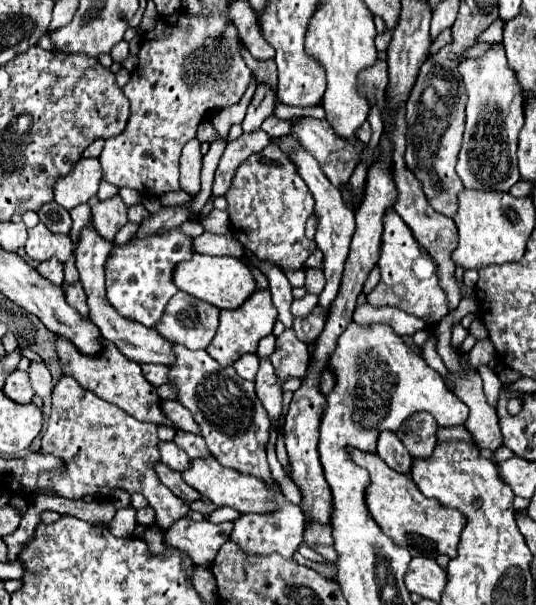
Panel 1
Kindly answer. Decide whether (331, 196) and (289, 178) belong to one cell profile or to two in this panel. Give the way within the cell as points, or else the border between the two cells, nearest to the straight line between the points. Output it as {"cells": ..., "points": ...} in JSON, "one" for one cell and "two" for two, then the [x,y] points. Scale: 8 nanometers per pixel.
{"cells":"two","points":[[289,159],[295,164],[295,167],[298,167],[299,175],[307,184],[307,187],[309,187],[311,195],[315,198],[313,210]]}

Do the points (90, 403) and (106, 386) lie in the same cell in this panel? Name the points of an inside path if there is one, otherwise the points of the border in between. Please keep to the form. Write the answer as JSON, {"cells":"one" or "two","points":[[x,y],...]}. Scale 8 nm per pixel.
{"cells":"two","points":[[64,374],[74,377],[83,387],[92,391],[101,399],[120,407],[131,417],[143,423],[154,423],[158,426]]}

